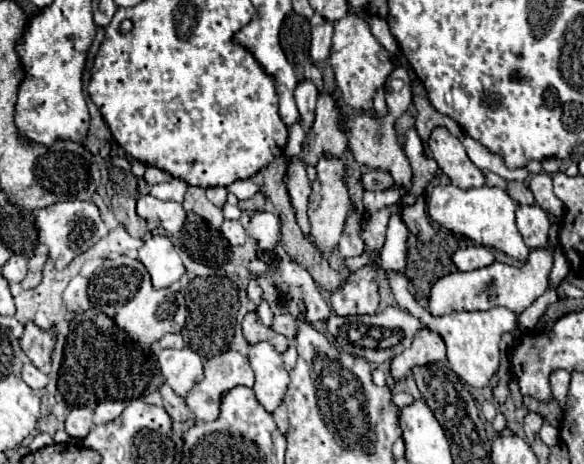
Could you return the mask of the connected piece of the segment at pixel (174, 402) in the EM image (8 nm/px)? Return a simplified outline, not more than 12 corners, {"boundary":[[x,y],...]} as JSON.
{"boundary":[[160,386],[164,410],[174,422],[186,422],[190,410],[186,402],[170,390]]}

